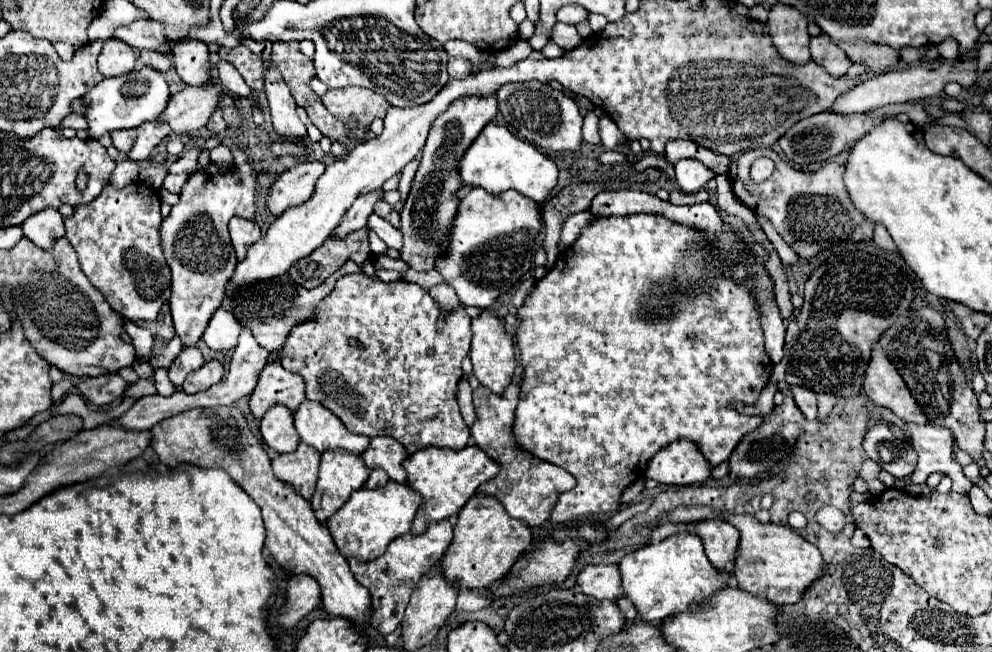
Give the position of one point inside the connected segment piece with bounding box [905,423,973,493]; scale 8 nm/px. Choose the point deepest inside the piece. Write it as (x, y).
(934, 445)

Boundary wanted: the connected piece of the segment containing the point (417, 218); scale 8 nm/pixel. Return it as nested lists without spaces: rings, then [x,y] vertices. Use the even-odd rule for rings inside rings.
[[[489,95],[489,97],[461,97],[435,119],[427,143],[423,147],[421,165],[415,173],[411,191],[401,209],[401,227],[399,227],[403,233],[401,259],[409,263],[411,269],[415,271],[435,269],[435,261],[439,261],[439,257],[443,257],[443,253],[447,251],[451,239],[451,225],[459,209],[457,191],[463,187],[463,179],[459,175],[457,165],[465,155],[465,149],[471,147],[475,137],[487,123],[495,119],[495,115],[497,115],[497,99],[495,95]]]

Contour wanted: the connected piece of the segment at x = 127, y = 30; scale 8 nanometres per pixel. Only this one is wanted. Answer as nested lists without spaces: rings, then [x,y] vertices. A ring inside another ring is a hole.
[[[135,21],[127,27],[119,27],[115,29],[115,37],[129,43],[133,49],[149,49],[171,55],[167,53],[167,37],[163,37],[163,27],[157,25],[157,21]]]

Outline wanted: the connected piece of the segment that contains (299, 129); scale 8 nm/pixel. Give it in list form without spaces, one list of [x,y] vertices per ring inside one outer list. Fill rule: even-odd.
[[[269,69],[265,73],[265,95],[271,107],[275,131],[287,141],[303,141],[307,127],[301,123],[295,99],[277,69]]]

